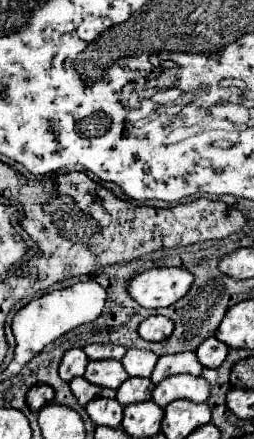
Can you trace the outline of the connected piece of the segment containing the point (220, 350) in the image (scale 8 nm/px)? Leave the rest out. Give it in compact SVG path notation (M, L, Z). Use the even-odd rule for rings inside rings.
M207 338L199 348L197 348L197 358L205 368L219 368L223 364L223 360L227 358L229 348L219 342L217 338Z

